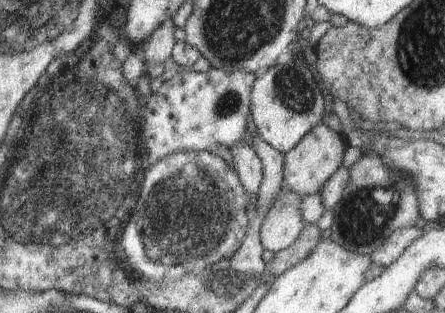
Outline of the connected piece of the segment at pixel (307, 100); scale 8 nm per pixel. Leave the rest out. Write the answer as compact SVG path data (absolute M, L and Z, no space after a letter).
M296 57L290 65L274 64L257 74L250 94L250 111L259 134L281 154L294 149L313 127L325 121L326 91L307 62Z

